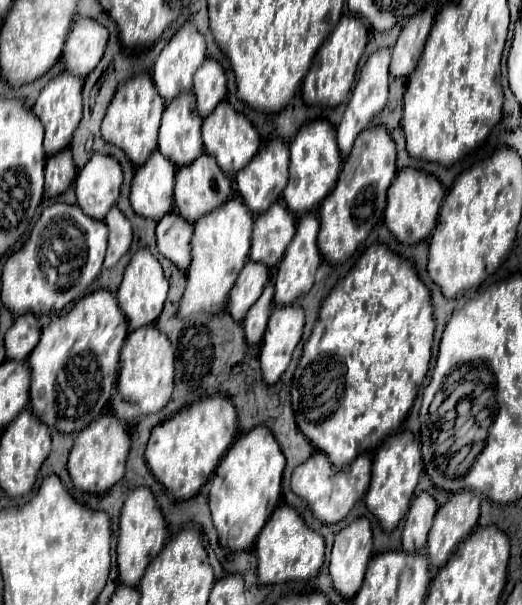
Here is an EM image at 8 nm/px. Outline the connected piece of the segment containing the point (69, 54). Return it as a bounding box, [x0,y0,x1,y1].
[61,17,107,77]

